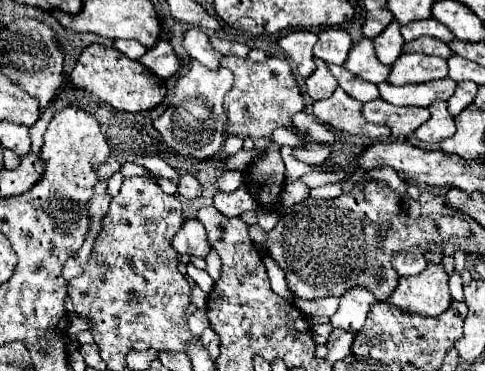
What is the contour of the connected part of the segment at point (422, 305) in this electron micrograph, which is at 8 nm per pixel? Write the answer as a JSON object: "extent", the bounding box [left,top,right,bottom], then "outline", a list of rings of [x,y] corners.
{"extent":[387,264,451,316],"outline":[[[429,264],[421,274],[401,276],[387,302],[421,316],[443,314],[451,302],[445,270],[441,264]]]}

